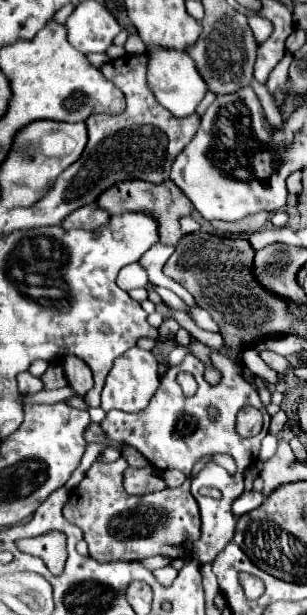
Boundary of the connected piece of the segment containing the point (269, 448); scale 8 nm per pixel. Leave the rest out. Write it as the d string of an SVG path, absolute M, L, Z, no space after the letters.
M268 433L263 439L260 454L257 458L257 462L259 464L255 464L255 467L258 471L258 477L260 477L263 468L263 465L261 464L263 464L265 461L267 461L270 457L272 457L275 454L277 445L278 445L277 437L270 433Z

